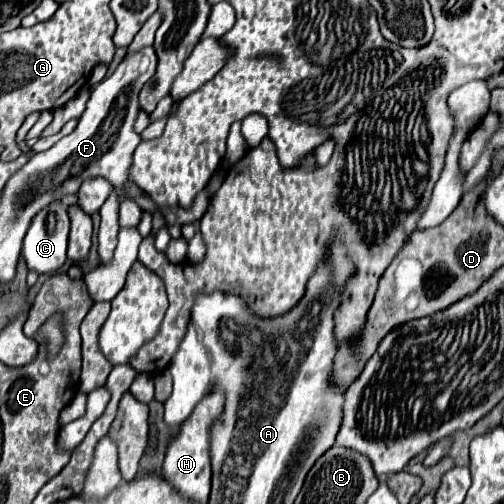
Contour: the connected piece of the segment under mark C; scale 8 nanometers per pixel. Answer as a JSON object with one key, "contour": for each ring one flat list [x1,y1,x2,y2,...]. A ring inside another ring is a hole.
{"contour":[[60,201,44,207,30,223,24,237,24,259,28,269,52,275,66,261,70,221,66,207]]}

